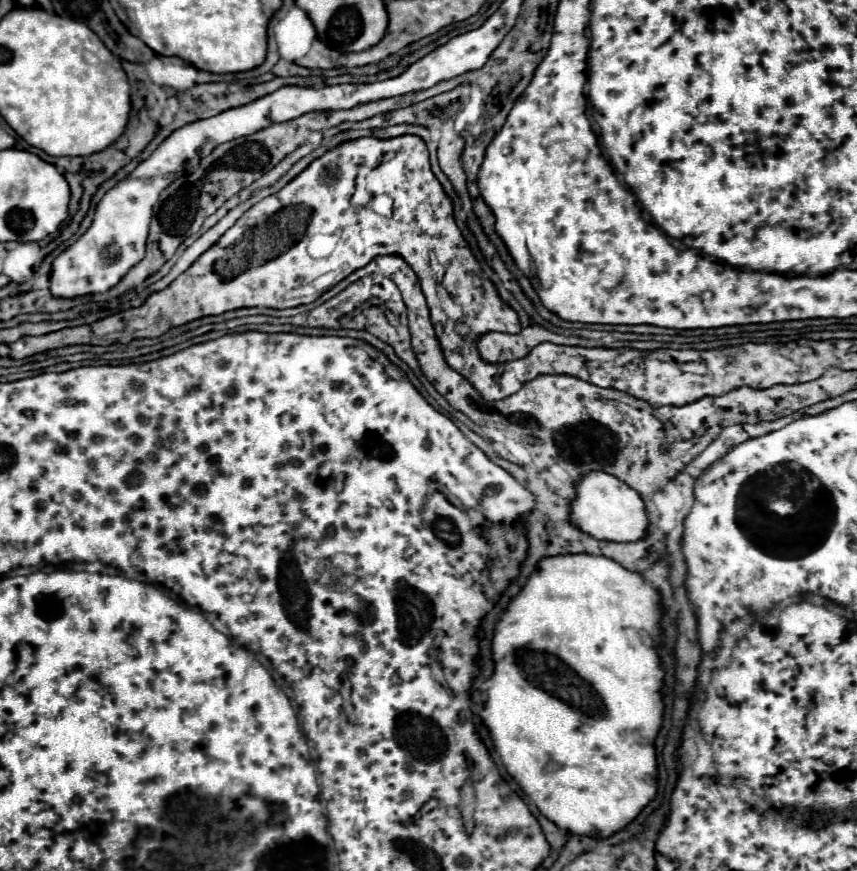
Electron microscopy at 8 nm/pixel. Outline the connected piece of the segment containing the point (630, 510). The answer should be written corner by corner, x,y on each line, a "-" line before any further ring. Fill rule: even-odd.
592,471
576,483
576,499
572,501
572,523
596,539
618,543
644,539
650,527
642,497
624,481
602,471

